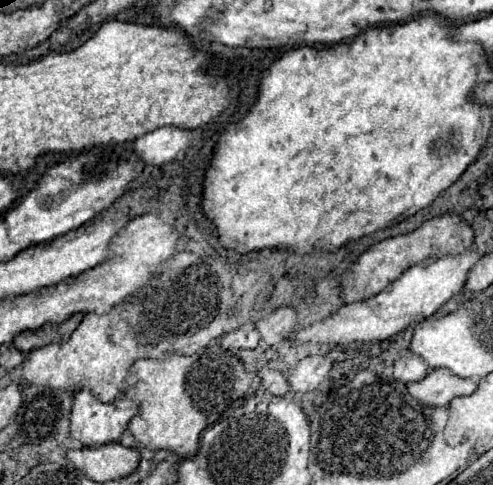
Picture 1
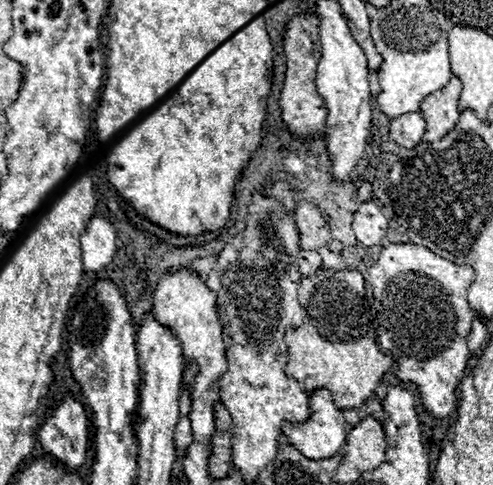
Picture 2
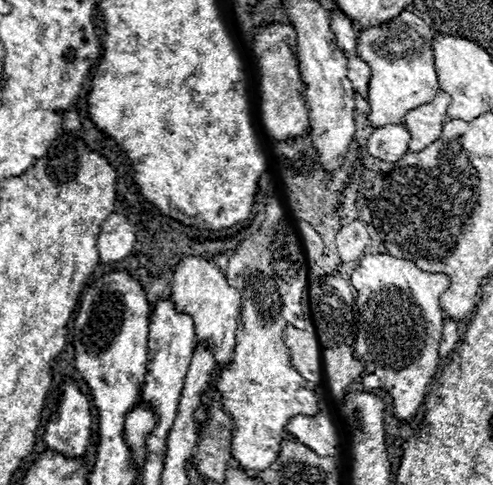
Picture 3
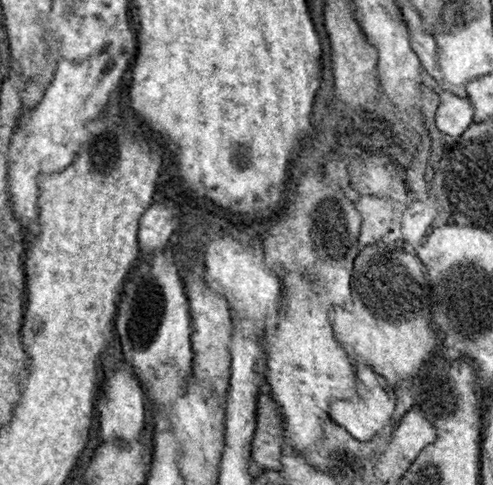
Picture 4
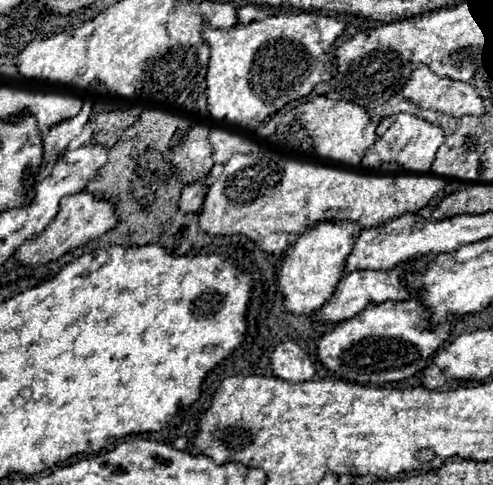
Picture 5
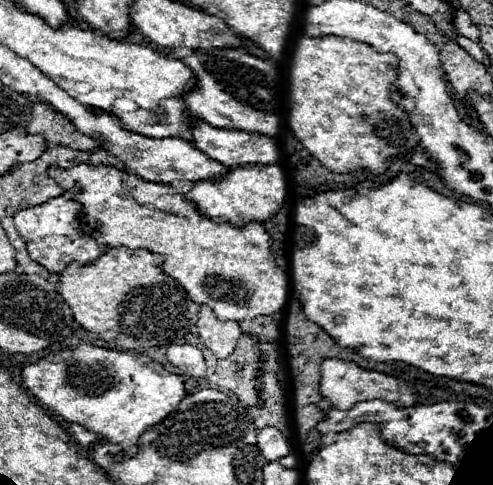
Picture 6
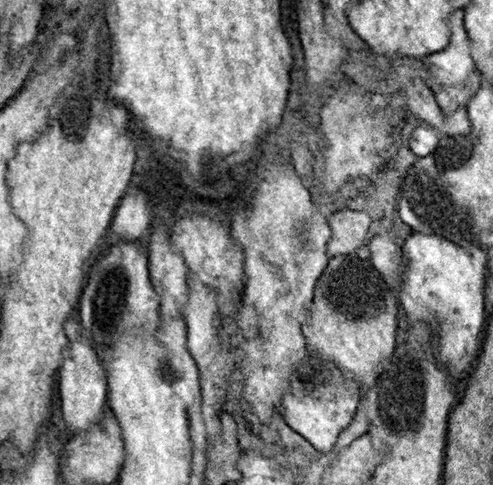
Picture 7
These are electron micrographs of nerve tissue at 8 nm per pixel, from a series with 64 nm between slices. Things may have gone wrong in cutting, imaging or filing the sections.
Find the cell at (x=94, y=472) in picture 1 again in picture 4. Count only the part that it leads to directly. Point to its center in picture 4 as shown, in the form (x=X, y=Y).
(x=414, y=432)

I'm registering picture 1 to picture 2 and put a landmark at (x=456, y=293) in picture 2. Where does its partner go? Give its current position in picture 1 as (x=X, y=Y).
(x=285, y=478)

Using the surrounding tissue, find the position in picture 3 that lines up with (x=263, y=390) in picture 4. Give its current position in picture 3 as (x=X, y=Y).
(x=213, y=401)

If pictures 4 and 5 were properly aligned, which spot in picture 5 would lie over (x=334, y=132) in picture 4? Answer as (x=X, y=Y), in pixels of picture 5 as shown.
(x=160, y=212)

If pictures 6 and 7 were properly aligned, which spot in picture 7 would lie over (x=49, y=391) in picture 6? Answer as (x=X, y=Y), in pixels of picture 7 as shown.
(x=465, y=345)

